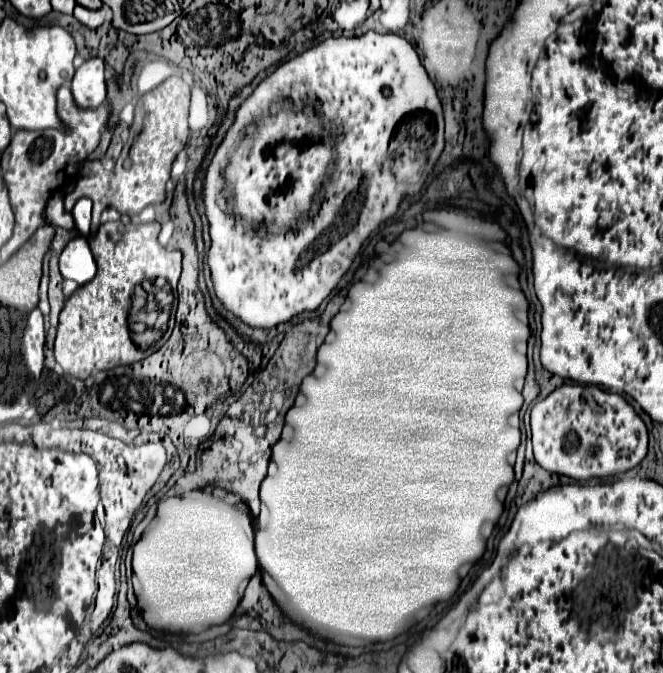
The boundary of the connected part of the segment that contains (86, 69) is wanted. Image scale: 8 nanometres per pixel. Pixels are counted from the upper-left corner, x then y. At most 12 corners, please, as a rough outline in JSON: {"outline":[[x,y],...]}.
{"outline":[[91,58],[75,72],[71,90],[81,108],[105,100],[101,58]]}

